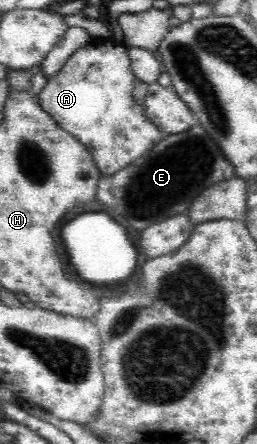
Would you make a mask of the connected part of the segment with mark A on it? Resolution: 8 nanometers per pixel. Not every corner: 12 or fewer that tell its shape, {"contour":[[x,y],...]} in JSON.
{"contour":[[94,39],[39,103],[101,175],[165,135],[136,103],[125,45]]}

